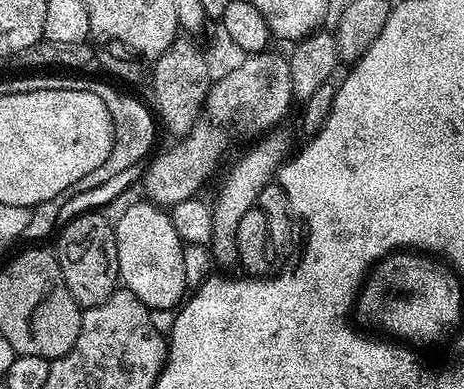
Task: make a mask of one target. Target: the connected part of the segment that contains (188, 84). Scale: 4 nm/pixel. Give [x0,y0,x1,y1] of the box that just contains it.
[153,36,212,136]

